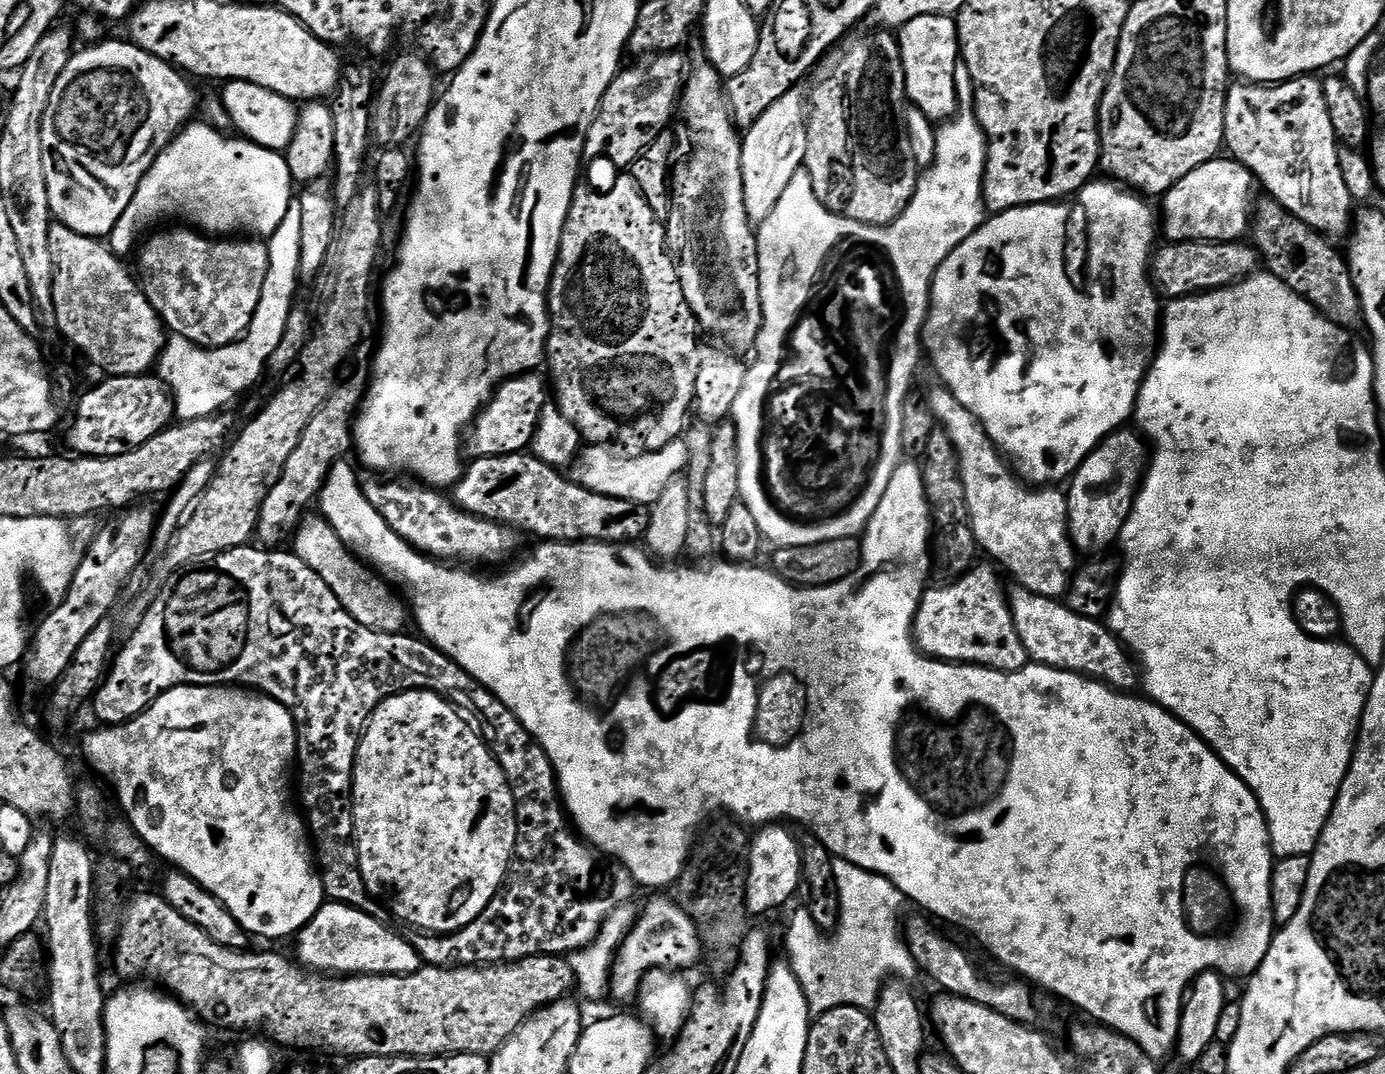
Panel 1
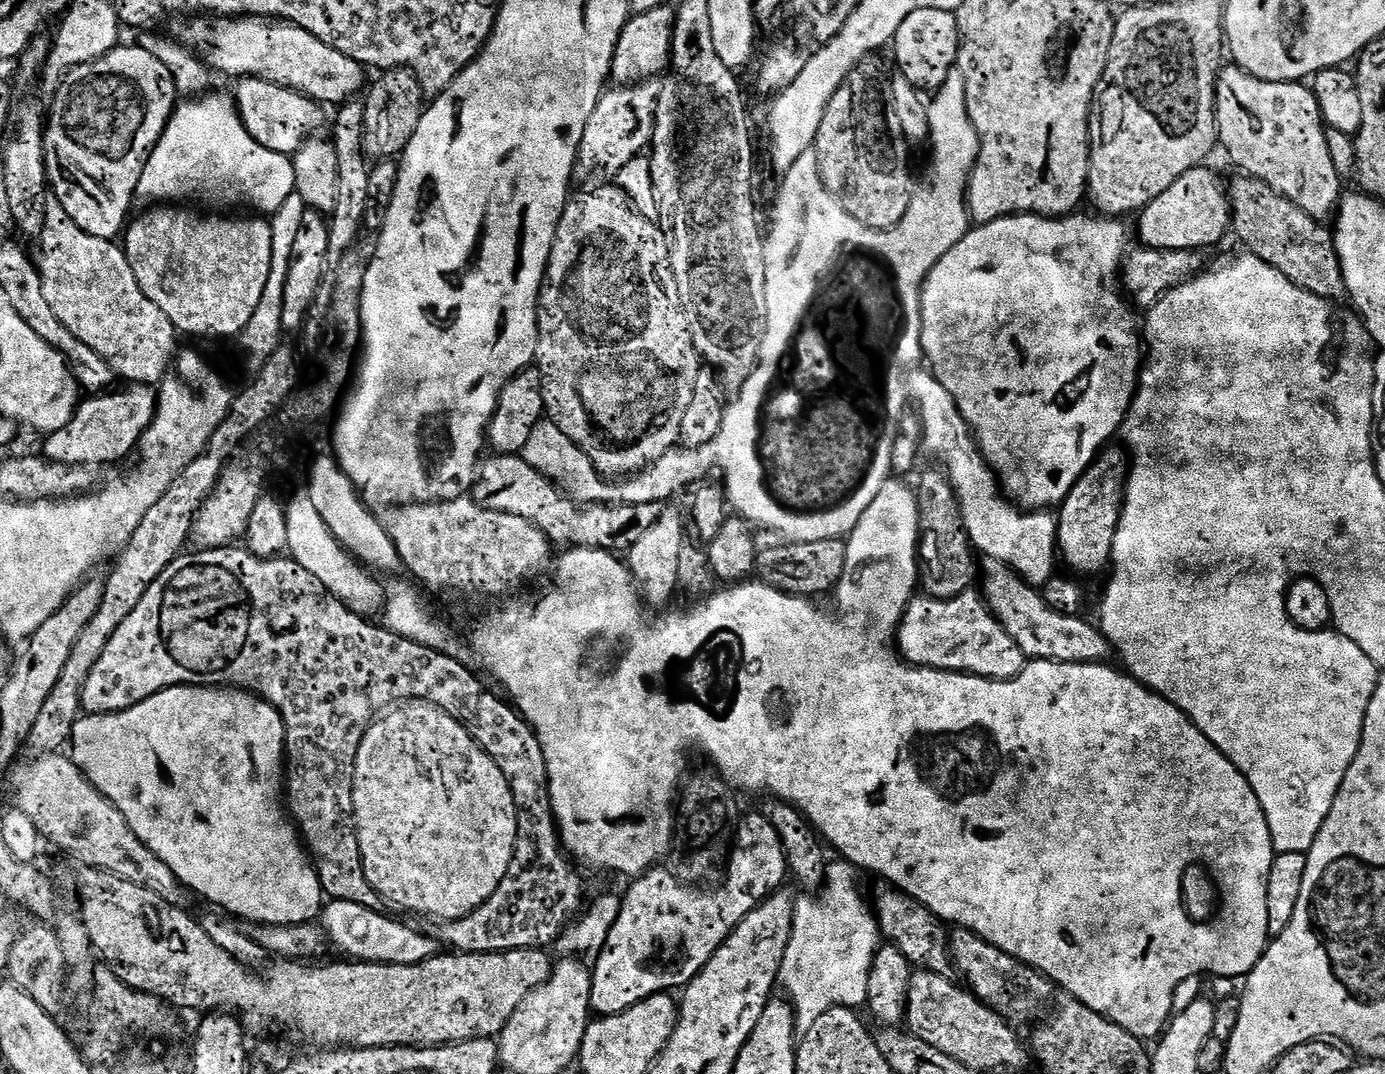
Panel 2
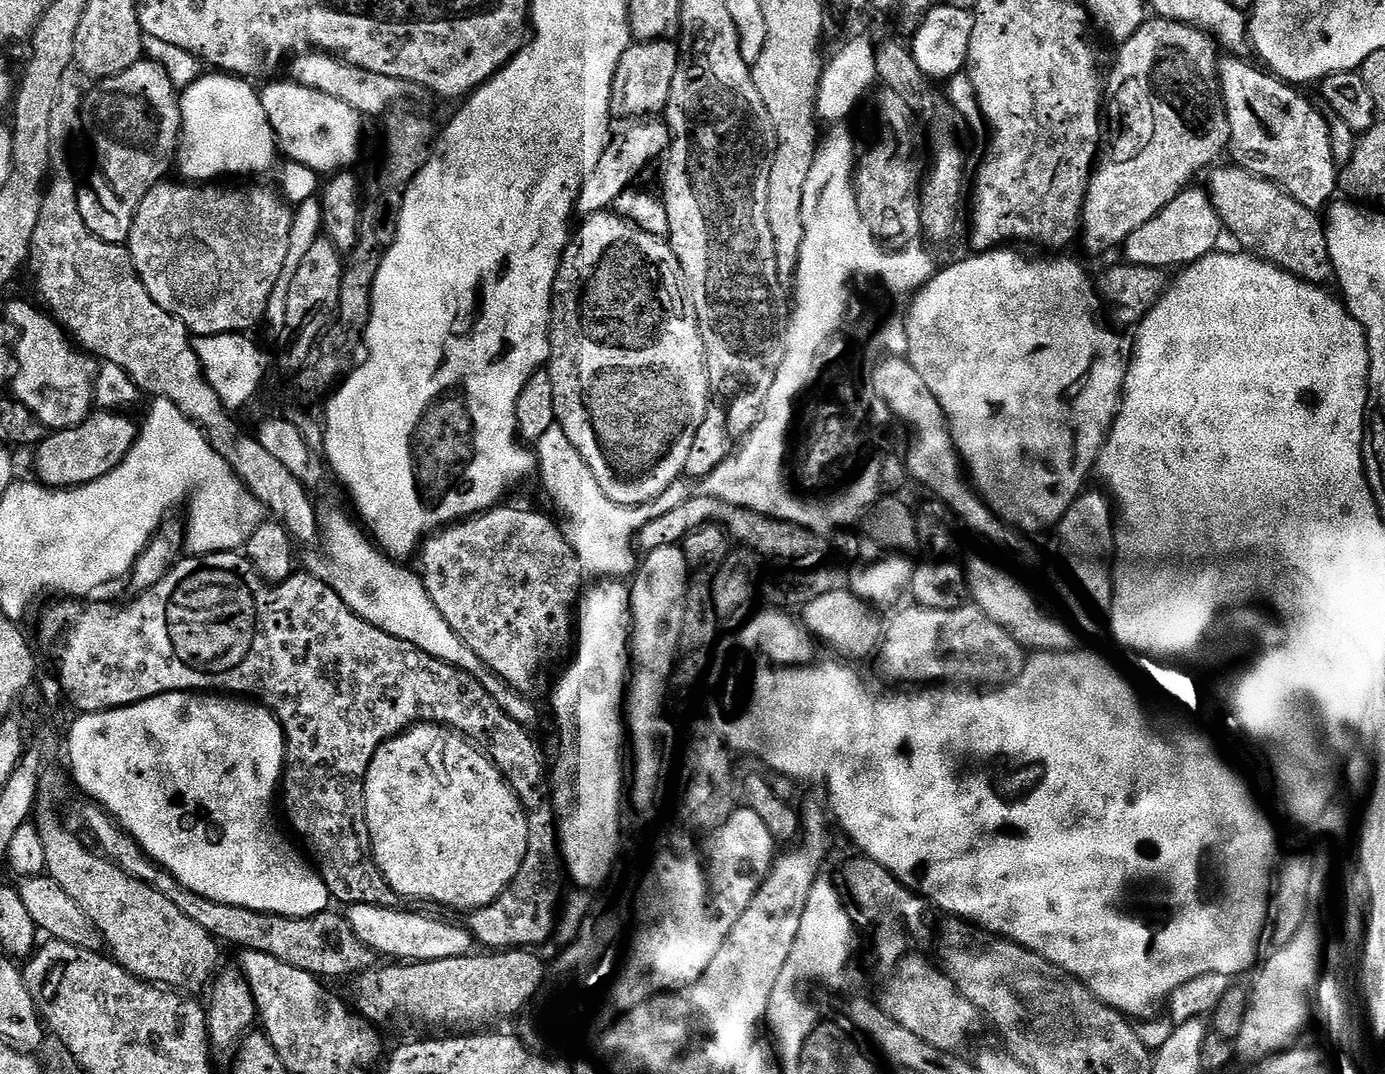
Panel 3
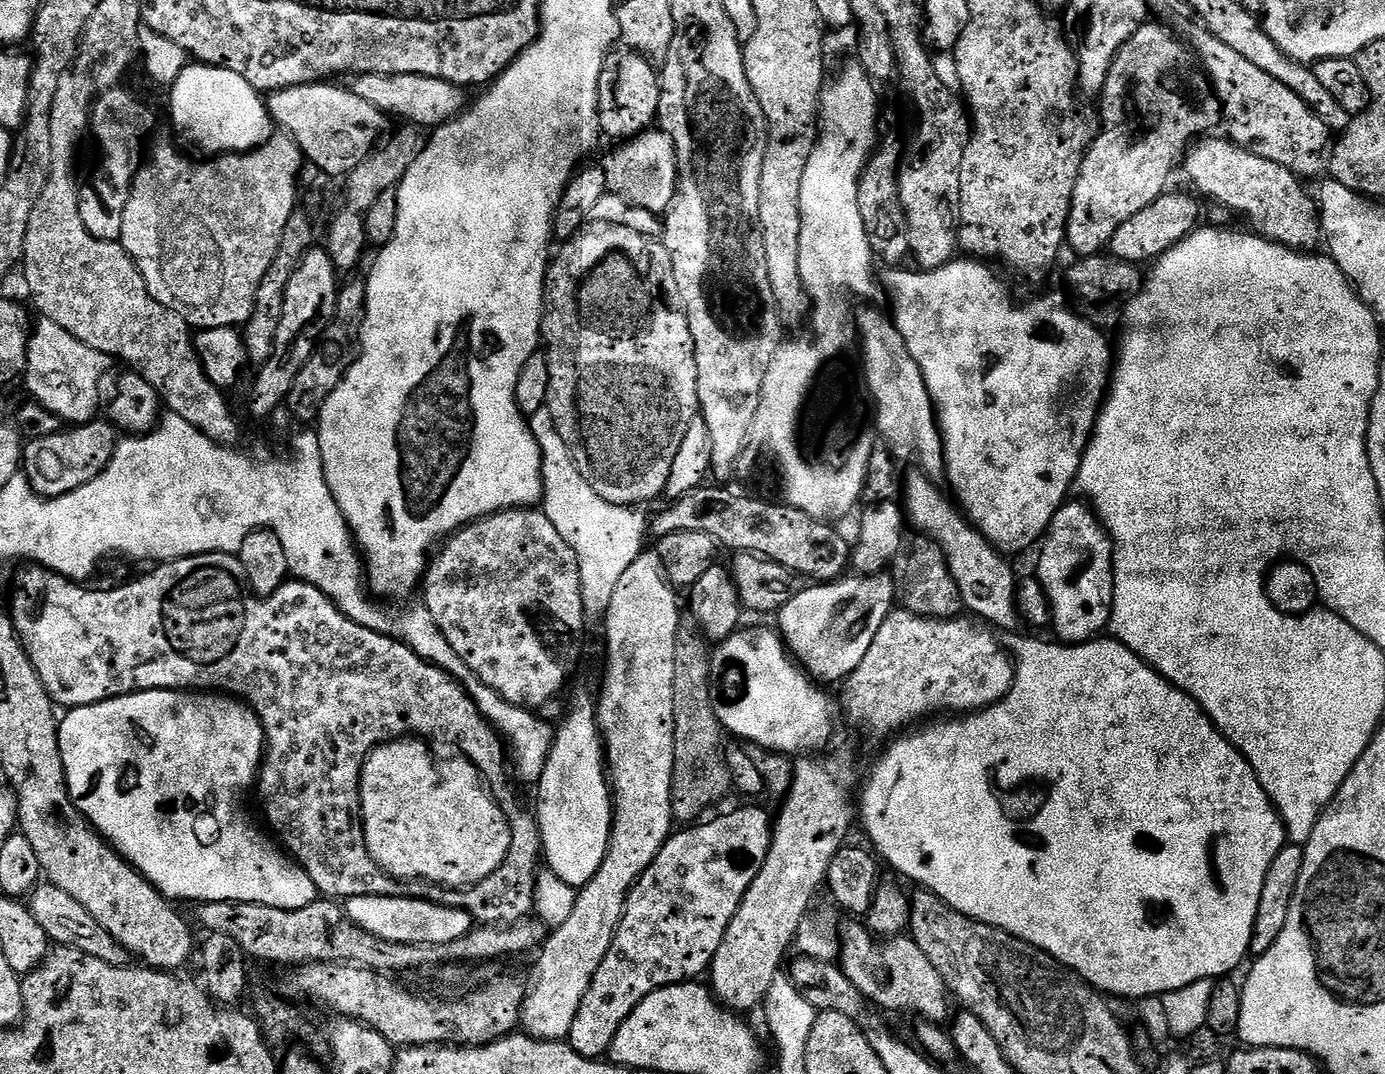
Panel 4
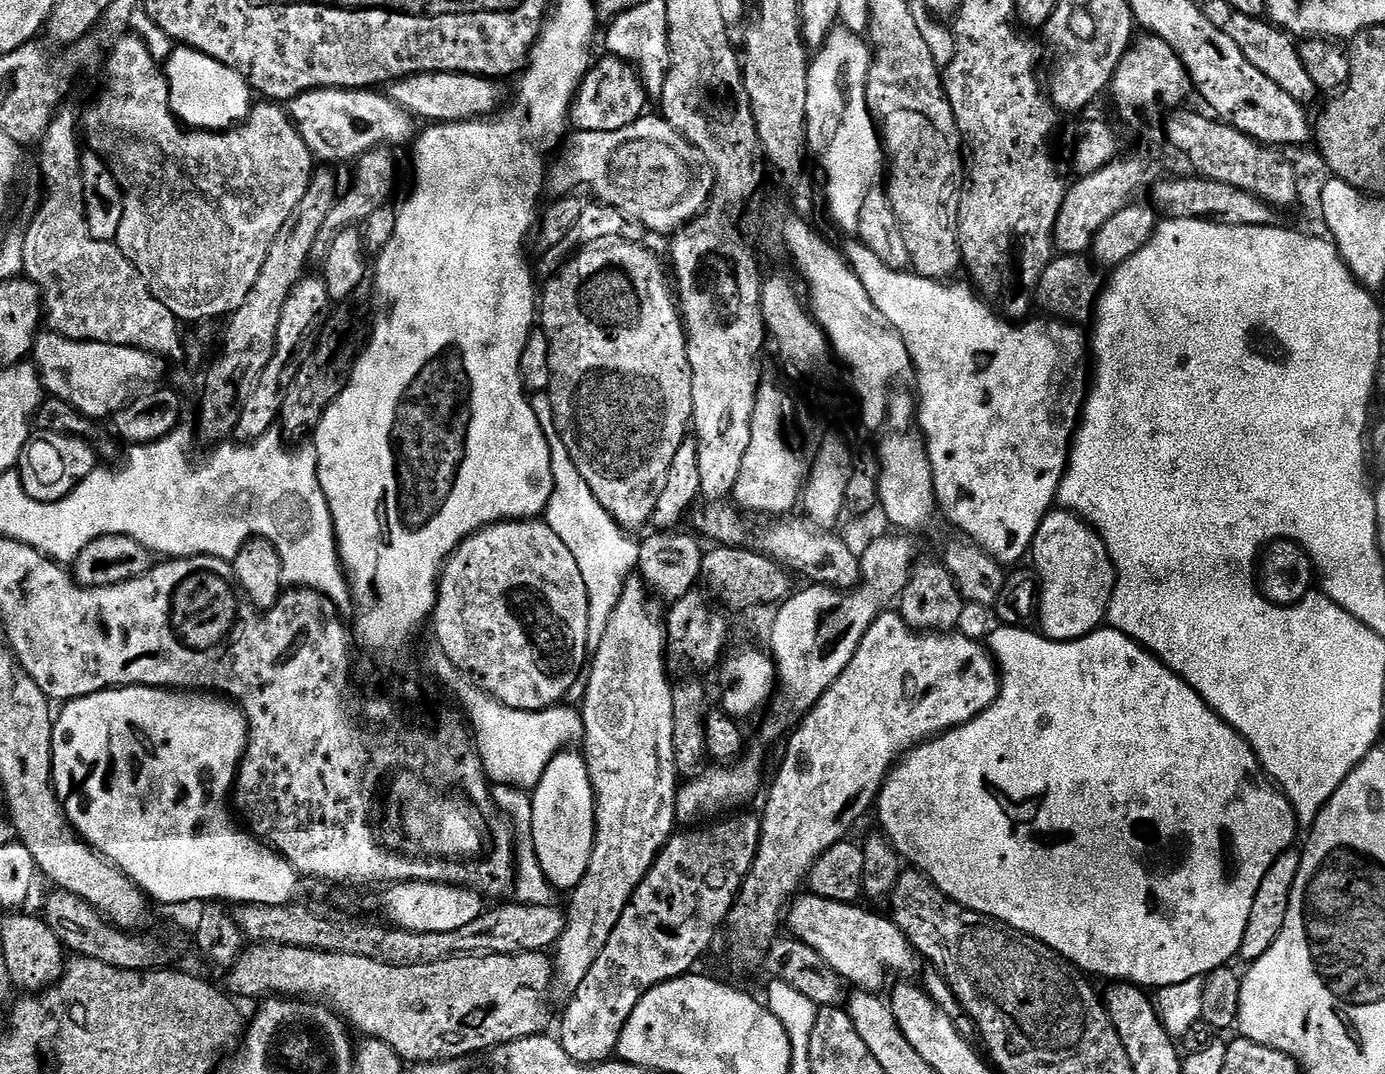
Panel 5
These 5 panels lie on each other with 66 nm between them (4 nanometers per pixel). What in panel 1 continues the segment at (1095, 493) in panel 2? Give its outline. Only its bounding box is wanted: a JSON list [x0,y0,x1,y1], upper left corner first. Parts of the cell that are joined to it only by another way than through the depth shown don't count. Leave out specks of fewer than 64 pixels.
[1066,431,1150,554]

